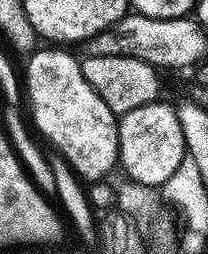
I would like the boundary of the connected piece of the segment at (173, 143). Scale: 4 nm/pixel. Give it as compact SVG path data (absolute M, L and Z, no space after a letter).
M156 100L141 108L135 108L133 112L122 115L118 119L119 123L119 161L118 165L123 166L122 173L127 178L140 182L142 185L162 188L166 181L177 171L177 166L181 164L184 155L187 154L185 136L181 136L181 124L175 115L175 106L166 106L163 100Z

